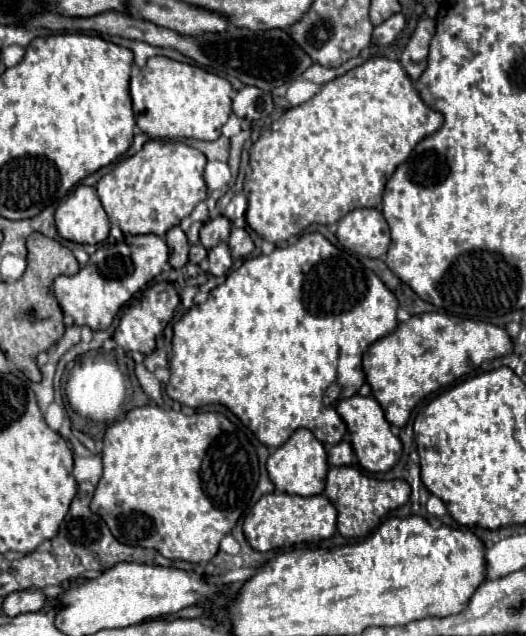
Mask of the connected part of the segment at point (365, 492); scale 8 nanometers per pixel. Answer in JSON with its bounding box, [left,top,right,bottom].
[326,466,410,538]

